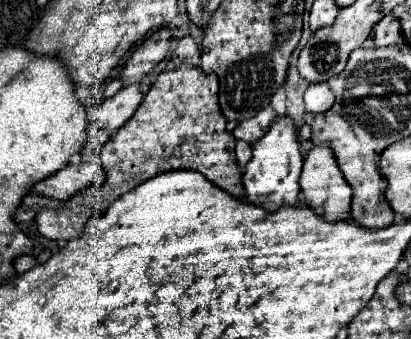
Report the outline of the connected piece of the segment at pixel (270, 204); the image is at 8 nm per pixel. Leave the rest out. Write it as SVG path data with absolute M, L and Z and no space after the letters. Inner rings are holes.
M276 116L272 124L268 126L268 132L256 140L252 146L252 158L246 164L246 170L242 174L242 184L246 190L246 200L252 204L266 206L268 210L276 210L282 204L296 204L300 202L300 170L302 170L302 154L300 154L300 142L298 132L290 116Z

